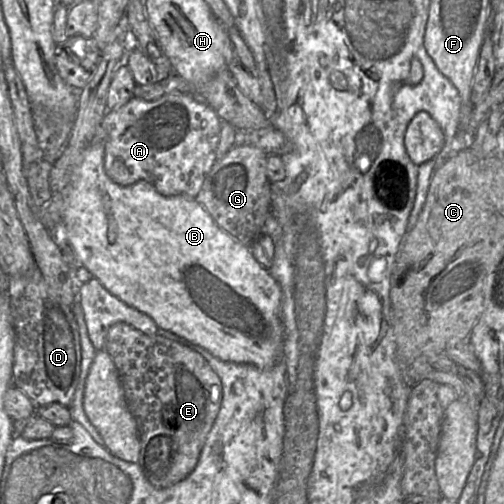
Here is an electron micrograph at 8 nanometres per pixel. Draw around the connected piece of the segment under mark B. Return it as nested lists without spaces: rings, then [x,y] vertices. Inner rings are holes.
[[[96,139],[86,147],[78,165],[73,171],[68,187],[63,225],[67,239],[65,247],[69,247],[69,249],[62,250],[62,252],[69,264],[71,280],[75,278],[78,265],[85,267],[106,290],[128,306],[148,315],[159,329],[169,331],[186,339],[222,361],[250,364],[262,369],[270,368],[279,361],[283,352],[285,338],[284,324],[281,316],[282,291],[268,270],[263,268],[253,257],[249,246],[238,242],[219,228],[211,215],[195,198],[185,195],[163,196],[153,185],[146,181],[138,181],[130,186],[121,186],[113,182],[104,170],[104,144],[101,139]]]

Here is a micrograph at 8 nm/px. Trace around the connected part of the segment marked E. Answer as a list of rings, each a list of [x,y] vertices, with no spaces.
[[[127,323],[109,329],[105,350],[116,365],[128,409],[137,423],[141,445],[137,463],[154,487],[171,487],[198,463],[220,409],[220,379],[196,351],[160,335],[148,336]]]

